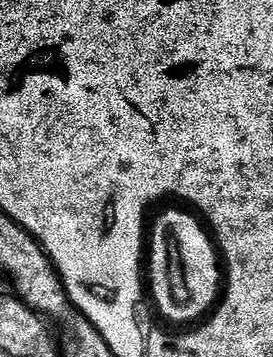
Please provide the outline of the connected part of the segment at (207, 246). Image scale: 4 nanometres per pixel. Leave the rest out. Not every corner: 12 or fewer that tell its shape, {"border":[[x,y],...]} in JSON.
{"border":[[168,208],[146,252],[150,296],[188,326],[213,311],[222,260],[191,211]]}

